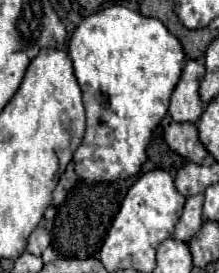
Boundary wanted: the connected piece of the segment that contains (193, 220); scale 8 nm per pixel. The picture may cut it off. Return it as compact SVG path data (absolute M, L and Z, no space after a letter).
M189 196L185 202L185 210L179 218L179 222L175 224L175 238L179 242L189 242L199 228L203 226L203 196Z

